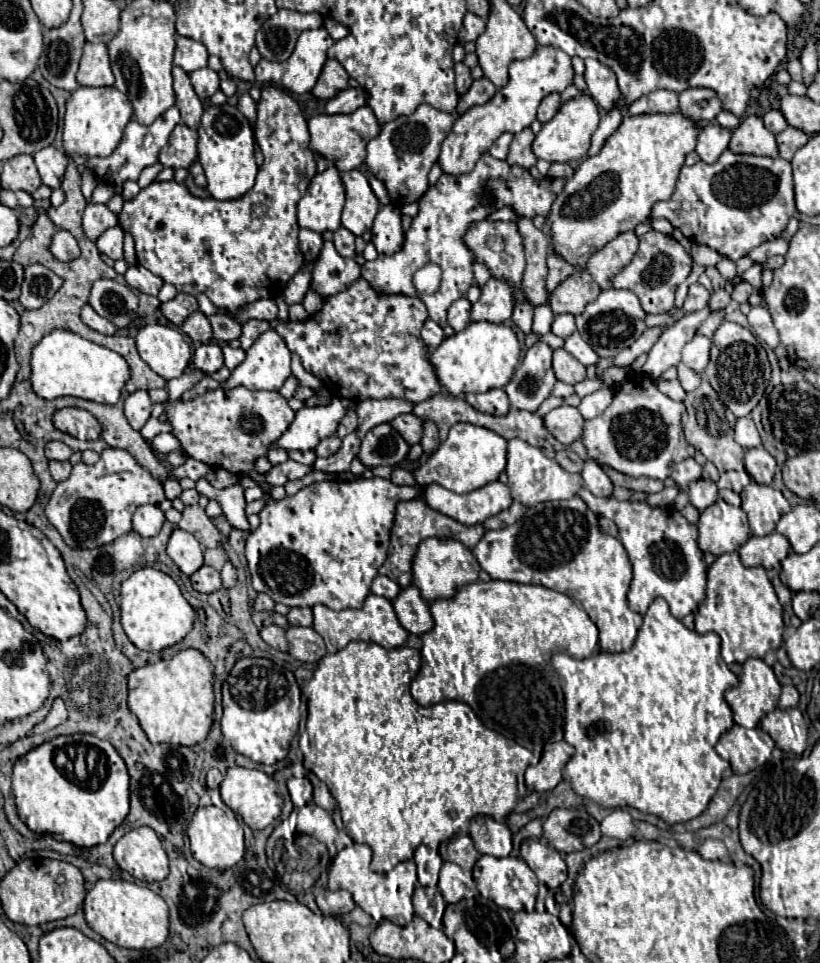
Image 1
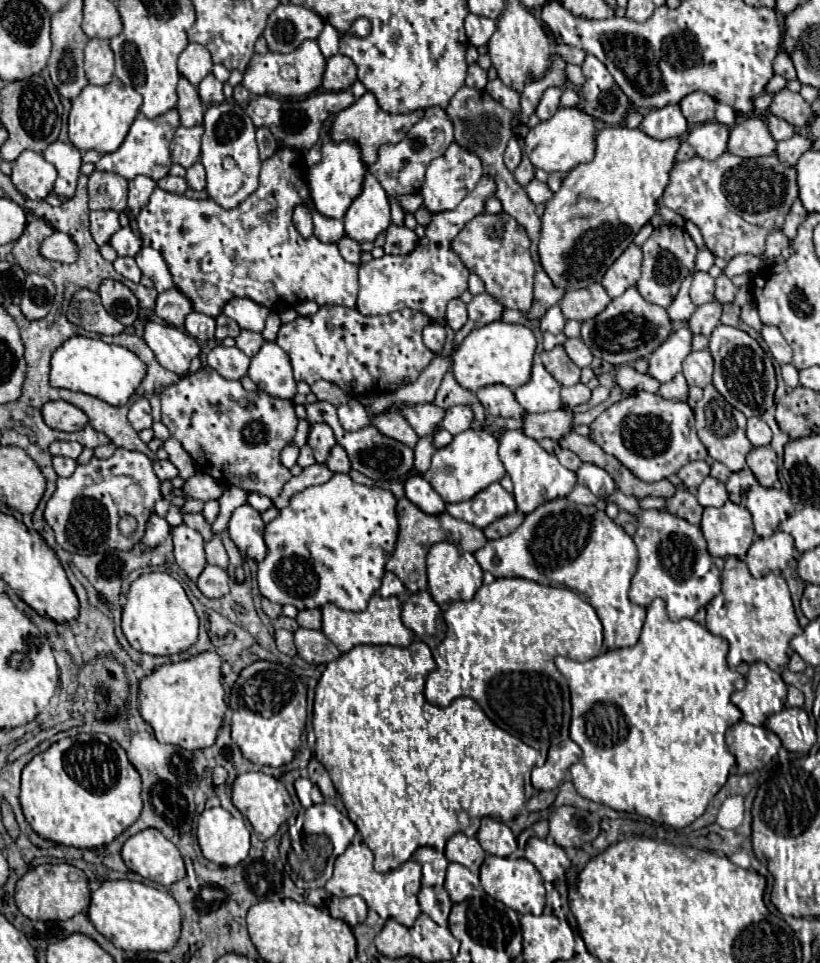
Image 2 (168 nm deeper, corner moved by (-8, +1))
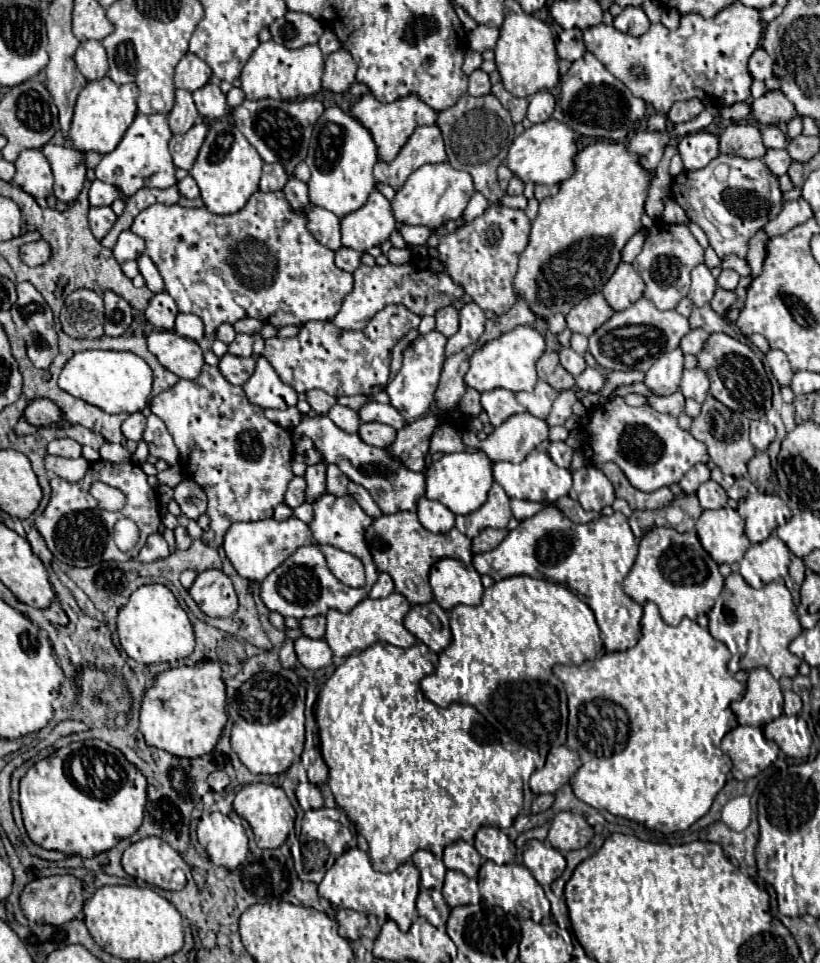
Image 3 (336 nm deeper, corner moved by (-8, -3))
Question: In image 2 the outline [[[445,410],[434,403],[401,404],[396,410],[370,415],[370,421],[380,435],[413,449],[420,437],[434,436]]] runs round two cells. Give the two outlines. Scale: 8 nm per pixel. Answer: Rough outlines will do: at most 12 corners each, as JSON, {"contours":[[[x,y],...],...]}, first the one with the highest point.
{"contours":[[[434,403],[397,410],[420,438],[434,436],[446,409]],[[398,410],[370,415],[380,435],[413,449],[419,439]]]}

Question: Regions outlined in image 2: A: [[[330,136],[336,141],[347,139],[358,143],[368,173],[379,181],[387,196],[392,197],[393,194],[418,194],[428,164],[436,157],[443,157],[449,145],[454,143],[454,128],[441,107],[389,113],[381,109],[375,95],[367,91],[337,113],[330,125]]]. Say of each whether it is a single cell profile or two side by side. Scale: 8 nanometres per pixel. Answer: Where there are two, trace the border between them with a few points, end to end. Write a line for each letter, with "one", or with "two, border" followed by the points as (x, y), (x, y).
A: two, border (424, 110), (422, 117), (400, 141), (383, 145), (378, 150), (376, 161), (367, 165)

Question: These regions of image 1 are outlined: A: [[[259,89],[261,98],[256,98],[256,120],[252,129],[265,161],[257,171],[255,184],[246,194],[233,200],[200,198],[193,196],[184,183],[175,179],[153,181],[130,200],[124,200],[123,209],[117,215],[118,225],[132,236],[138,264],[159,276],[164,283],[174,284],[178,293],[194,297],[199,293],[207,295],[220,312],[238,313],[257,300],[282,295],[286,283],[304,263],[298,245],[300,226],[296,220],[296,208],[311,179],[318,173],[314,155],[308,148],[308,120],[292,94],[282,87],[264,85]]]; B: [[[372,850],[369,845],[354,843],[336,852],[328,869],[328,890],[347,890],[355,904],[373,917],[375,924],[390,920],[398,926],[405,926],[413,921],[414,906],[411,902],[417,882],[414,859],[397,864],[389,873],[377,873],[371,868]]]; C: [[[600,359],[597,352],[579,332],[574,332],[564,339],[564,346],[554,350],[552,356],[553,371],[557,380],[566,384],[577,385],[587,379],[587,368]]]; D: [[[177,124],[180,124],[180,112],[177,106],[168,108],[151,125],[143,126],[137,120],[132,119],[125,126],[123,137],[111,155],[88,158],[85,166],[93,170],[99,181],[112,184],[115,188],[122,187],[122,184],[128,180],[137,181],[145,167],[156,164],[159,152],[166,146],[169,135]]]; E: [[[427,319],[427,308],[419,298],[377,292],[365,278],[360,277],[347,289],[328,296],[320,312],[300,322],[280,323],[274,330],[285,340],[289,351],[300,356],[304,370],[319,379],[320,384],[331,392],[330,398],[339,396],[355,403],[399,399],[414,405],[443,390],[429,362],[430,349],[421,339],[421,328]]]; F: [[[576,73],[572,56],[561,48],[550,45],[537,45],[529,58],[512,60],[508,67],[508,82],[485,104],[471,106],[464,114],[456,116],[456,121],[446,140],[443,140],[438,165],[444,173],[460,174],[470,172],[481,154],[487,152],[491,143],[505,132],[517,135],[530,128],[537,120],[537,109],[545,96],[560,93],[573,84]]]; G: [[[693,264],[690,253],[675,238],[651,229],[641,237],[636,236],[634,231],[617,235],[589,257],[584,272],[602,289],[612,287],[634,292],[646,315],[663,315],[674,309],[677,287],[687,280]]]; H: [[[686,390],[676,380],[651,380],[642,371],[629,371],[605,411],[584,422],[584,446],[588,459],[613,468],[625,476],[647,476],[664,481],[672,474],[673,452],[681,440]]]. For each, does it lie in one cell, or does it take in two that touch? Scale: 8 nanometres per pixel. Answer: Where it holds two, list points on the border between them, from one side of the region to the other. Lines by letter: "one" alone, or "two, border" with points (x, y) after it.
A: one
B: one
C: two, border (561, 347), (566, 349), (585, 367)
D: one
E: one
F: one
G: two, border (640, 237), (638, 247), (632, 258), (609, 280), (610, 286)
H: two, border (656, 381), (657, 386), (666, 395), (681, 401)

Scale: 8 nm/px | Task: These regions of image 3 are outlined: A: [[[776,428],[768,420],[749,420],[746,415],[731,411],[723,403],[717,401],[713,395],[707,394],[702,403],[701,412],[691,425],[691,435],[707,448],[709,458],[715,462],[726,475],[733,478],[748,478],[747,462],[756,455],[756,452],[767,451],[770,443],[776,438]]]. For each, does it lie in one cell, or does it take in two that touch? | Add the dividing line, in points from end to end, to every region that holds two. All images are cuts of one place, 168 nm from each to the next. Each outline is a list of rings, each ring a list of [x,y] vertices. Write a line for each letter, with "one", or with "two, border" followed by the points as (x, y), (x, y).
A: two, border (750, 420), (748, 428), (749, 439), (757, 450)

